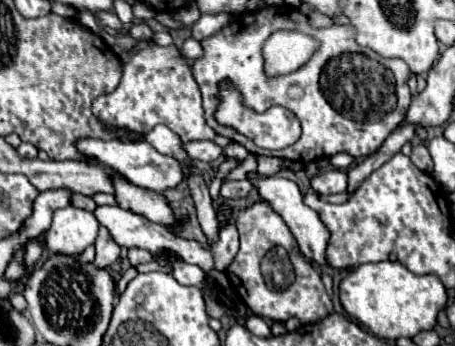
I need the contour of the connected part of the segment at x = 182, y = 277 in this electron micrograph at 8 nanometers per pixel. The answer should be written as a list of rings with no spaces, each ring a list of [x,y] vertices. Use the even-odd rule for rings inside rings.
[[[178,259],[174,263],[174,271],[172,275],[176,277],[176,281],[180,285],[192,285],[192,287],[202,287],[204,281],[206,281],[206,273],[198,267],[198,265],[192,265],[192,263],[186,263],[182,259]]]

